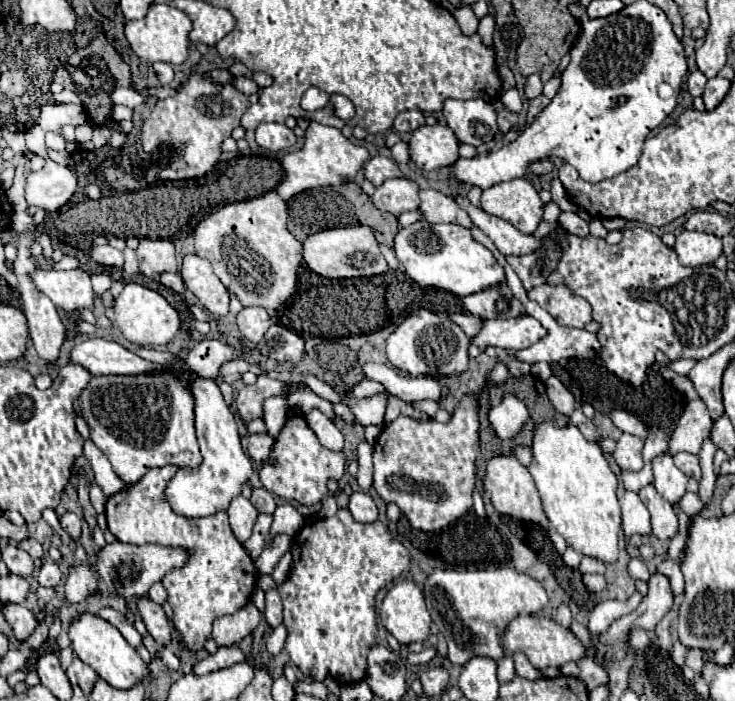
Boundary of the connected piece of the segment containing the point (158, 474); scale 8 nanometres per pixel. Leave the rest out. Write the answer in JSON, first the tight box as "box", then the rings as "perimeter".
{"box":[106,464,260,652],"perimeter":[[[174,464],[148,470],[136,484],[108,498],[106,518],[110,532],[124,544],[154,542],[186,550],[188,560],[184,566],[168,572],[162,584],[168,592],[168,604],[174,610],[172,622],[180,646],[190,652],[200,652],[212,636],[212,622],[220,616],[234,614],[248,604],[256,590],[260,572],[246,548],[232,534],[226,511],[204,518],[186,518],[178,516],[170,504],[162,500],[164,486],[170,482],[174,472],[178,472],[178,466]]]}

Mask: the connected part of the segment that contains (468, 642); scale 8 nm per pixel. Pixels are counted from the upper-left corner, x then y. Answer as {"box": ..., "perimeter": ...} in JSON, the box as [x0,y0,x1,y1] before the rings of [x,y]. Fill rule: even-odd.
{"box":[424,568,548,666],"perimeter":[[[436,568],[426,580],[424,596],[432,622],[446,636],[448,660],[454,666],[464,666],[474,656],[488,656],[492,660],[500,660],[504,652],[500,648],[498,636],[504,630],[504,626],[516,616],[540,612],[548,602],[544,588],[534,578],[520,574],[512,568]]]}

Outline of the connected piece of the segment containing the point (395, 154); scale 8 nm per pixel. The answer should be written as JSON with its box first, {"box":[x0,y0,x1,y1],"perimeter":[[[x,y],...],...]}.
{"box":[392,141,410,163],"perimeter":[[[400,141],[392,146],[392,157],[397,163],[408,163],[410,161],[408,144]]]}

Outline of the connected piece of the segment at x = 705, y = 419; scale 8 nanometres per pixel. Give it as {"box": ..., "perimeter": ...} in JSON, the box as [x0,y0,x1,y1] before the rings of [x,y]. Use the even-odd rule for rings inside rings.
{"box":[670,400,714,454],"perimeter":[[[702,400],[690,402],[672,434],[670,454],[676,454],[676,452],[698,454],[704,438],[710,436],[712,424],[714,420],[710,418],[706,404],[702,404]]]}

